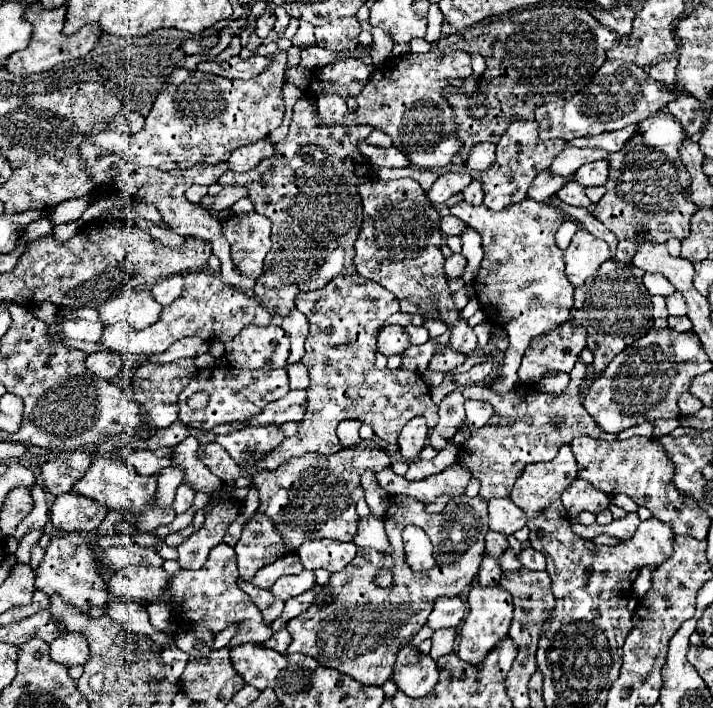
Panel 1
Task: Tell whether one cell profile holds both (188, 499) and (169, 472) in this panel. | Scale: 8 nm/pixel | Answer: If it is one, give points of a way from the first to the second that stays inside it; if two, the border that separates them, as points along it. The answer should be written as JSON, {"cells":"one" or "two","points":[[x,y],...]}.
{"cells":"two","points":[[171,506],[171,504],[174,502],[176,491],[178,490],[178,487],[181,485],[181,482],[183,482]]}

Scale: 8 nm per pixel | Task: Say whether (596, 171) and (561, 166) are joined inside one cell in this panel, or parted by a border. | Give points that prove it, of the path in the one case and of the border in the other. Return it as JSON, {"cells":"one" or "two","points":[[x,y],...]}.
{"cells":"two","points":[[573,176],[573,174],[576,174],[576,171],[580,169],[582,165],[592,163],[592,161],[609,160]]}

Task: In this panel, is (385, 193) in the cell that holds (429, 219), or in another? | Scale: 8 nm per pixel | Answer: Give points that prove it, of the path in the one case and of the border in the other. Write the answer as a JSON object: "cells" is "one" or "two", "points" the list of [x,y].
{"cells":"one","points":[[400,223]]}

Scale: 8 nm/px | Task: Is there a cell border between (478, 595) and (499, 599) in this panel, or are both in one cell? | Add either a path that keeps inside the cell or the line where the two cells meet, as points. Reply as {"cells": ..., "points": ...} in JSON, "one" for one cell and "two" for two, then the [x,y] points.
{"cells":"one","points":[[498,597]]}

